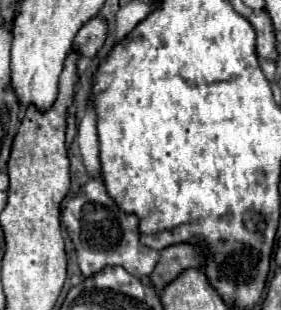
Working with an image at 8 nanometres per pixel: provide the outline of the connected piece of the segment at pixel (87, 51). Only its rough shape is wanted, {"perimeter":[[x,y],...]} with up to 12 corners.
{"perimeter":[[95,16],[77,32],[73,50],[95,58],[105,42],[107,24]]}

